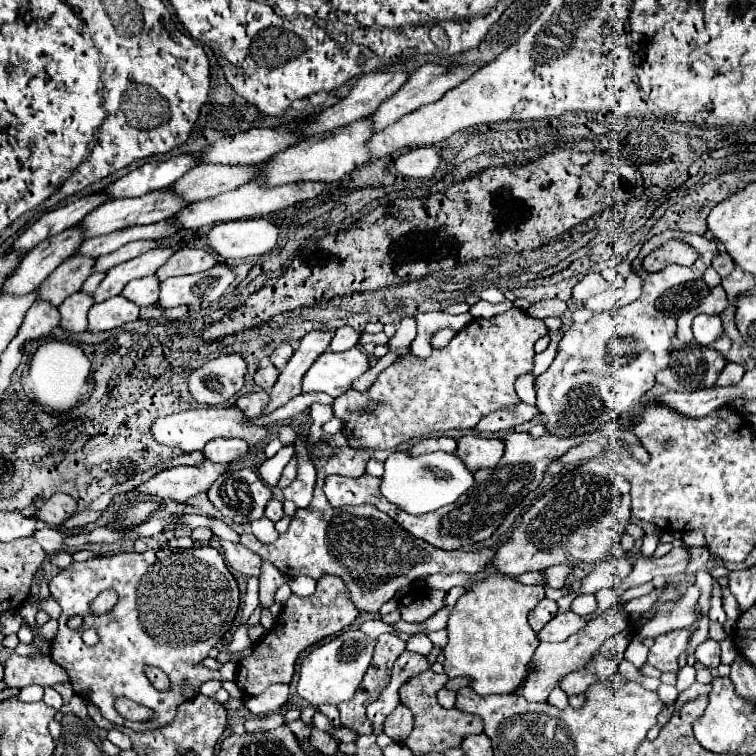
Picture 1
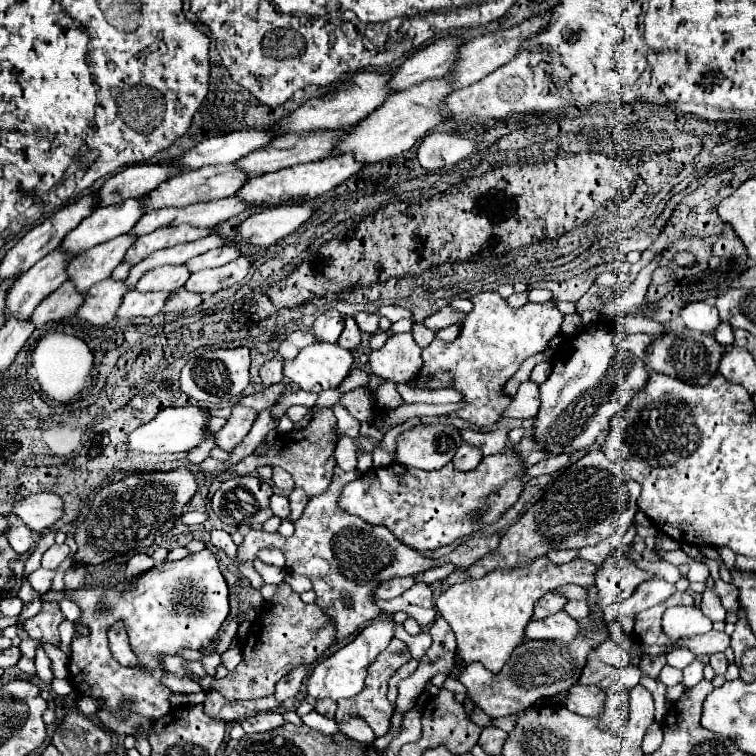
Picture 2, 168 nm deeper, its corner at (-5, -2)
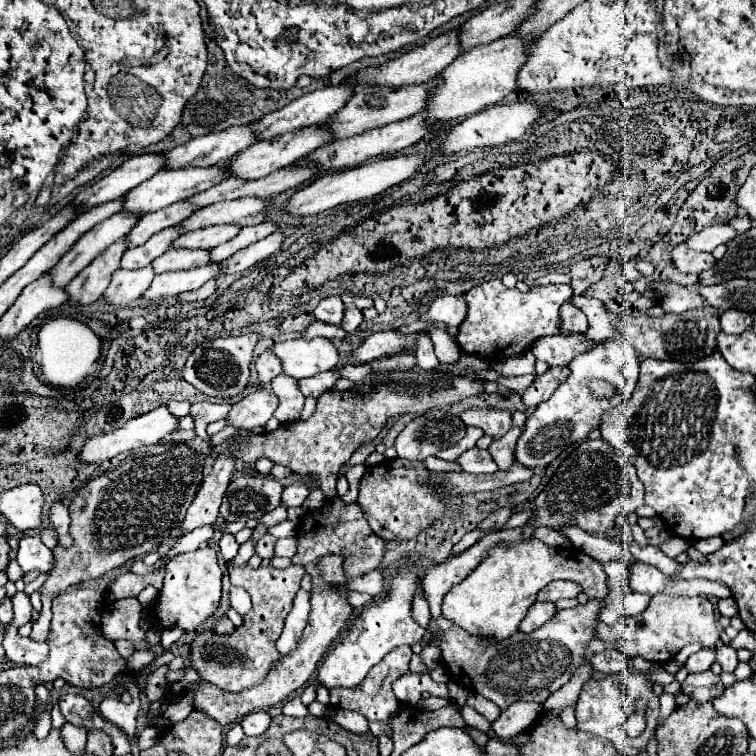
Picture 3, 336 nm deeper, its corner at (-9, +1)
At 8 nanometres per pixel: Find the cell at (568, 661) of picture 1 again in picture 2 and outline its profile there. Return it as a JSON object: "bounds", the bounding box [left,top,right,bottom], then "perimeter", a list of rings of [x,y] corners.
{"bounds":[606,578,676,620],"perimeter":[[[650,578],[646,582],[642,582],[634,594],[626,600],[618,600],[616,604],[606,608],[606,616],[612,616],[612,620],[616,620],[622,614],[638,614],[646,608],[652,608],[656,604],[666,602],[672,594],[676,592],[676,586],[666,582],[664,578]]]}

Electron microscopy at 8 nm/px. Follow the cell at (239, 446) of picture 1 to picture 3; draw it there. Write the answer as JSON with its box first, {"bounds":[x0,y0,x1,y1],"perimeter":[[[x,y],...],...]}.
{"bounds":[226,387,278,431],"perimeter":[[[262,387],[260,391],[250,393],[238,403],[234,403],[226,421],[238,431],[240,429],[250,431],[254,427],[264,427],[268,419],[274,415],[276,407],[278,407],[278,397],[268,387]]]}

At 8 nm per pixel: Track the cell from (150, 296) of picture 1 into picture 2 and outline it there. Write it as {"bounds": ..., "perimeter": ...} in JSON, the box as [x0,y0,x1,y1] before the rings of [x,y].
{"bounds":[136,266,190,292],"perimeter":[[[156,266],[138,280],[136,288],[142,292],[150,292],[150,290],[174,292],[182,288],[188,278],[190,278],[190,270],[186,266]]]}

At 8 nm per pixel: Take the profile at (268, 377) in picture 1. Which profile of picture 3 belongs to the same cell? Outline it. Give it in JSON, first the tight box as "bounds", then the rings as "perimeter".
{"bounds":[256,351,282,385],"perimeter":[[[264,351],[256,361],[256,371],[258,371],[260,381],[264,385],[268,385],[274,377],[278,377],[282,373],[282,363],[272,351]]]}

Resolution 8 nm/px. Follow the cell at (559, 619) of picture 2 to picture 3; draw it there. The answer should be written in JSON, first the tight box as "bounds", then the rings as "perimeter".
{"bounds":[520,603,556,633],"perimeter":[[[534,603],[530,609],[528,609],[528,615],[524,617],[524,621],[520,623],[520,631],[522,633],[530,633],[538,627],[542,627],[546,621],[550,621],[554,615],[556,615],[556,605],[554,603]]]}

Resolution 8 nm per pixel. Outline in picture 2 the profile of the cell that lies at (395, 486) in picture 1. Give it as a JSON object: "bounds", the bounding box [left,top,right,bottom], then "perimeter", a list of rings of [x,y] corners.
{"bounds":[452,444,484,472],"perimeter":[[[462,444],[452,462],[454,462],[456,470],[466,472],[466,470],[474,470],[480,464],[482,458],[484,458],[484,454],[482,454],[480,448],[476,448],[472,444]]]}

